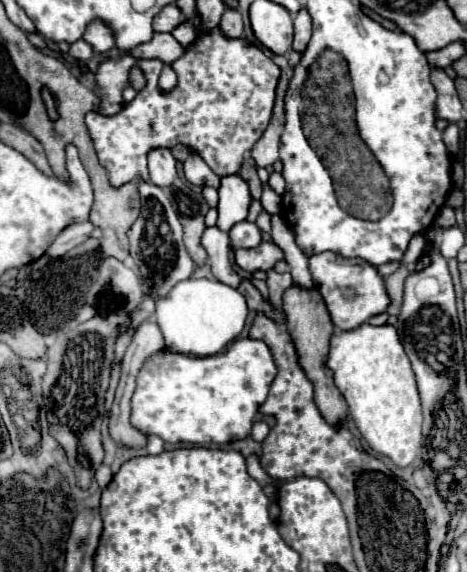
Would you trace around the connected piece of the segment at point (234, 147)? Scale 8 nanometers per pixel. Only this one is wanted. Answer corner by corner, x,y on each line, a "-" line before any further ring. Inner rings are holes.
194,16
194,26
198,28
198,38
192,42
192,46
186,48
186,54
172,62
172,70
178,76
178,84
170,92
164,92
158,86
158,78
164,64
160,60
140,60
140,68
144,70
144,74
148,72
148,86
140,90
138,96
128,102
116,116
104,116
94,112
86,116
90,138
94,140
100,164
110,174
112,186
126,184
134,178
146,180
146,156
152,146
172,148
174,144
186,144
192,152
196,150
218,176
236,174
242,166
244,154
258,142
260,132
266,130
266,126
270,124
280,68
260,48
246,46
244,40
228,40
220,34
218,28
214,28
212,32
202,32
198,16

